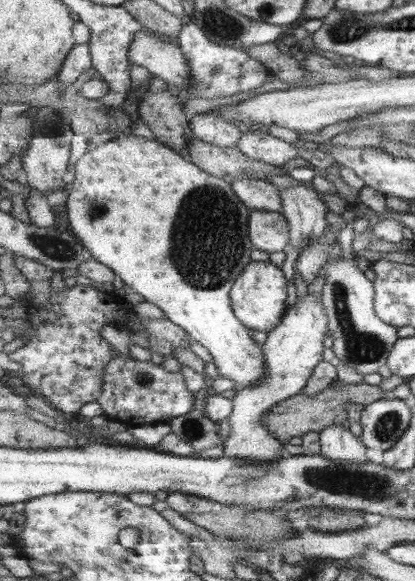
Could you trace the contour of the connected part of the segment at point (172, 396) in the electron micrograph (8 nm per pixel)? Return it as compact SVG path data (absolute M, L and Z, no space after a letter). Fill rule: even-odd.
M115 350L115 358L105 368L106 384L98 401L104 415L110 421L118 421L127 427L170 424L173 418L188 415L195 409L195 394L186 386L182 372L169 372L161 364L139 361Z

